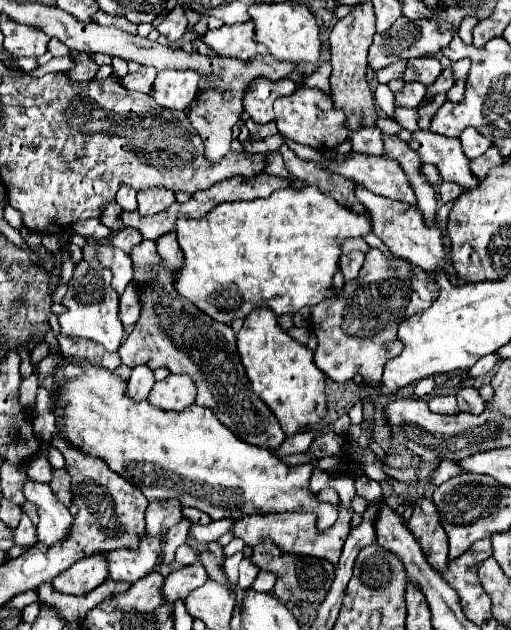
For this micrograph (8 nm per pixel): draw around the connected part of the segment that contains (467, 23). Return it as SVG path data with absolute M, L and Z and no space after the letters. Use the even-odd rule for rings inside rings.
M467 16L465 17L459 28L458 28L458 34L460 38L465 42L466 44L472 43L472 30L478 23L478 18L475 16Z

